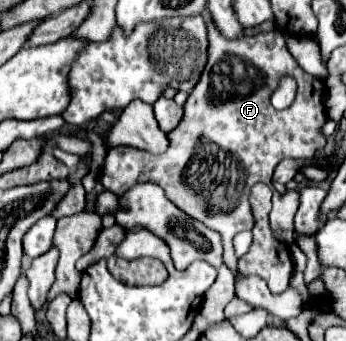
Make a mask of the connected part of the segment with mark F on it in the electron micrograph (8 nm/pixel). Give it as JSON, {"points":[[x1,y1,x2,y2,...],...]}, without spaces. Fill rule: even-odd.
{"points":[[208,16,206,26,210,42,208,60,198,84,184,104,182,122,168,134,170,148,160,156,132,146,110,148,100,180,102,186,116,196,124,194,138,182,160,184,174,206,222,236,222,260,234,272,236,296,254,308,266,308,280,320,288,320,302,312,298,291,288,287,284,294,276,295,268,290,262,278,255,275,241,277,237,271,238,258,234,256,232,238,236,232,254,226,248,194,256,182,270,186,278,162,284,158,314,158,316,150,324,148,326,136,322,134,322,126,328,116,322,98,326,86,322,78,312,76,298,66,280,32,256,34,256,40,246,50,246,36,240,40,222,38],[284,76,296,80,298,94,290,108,274,110,270,98]]}

